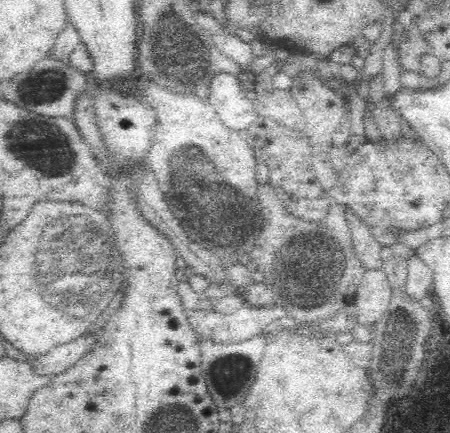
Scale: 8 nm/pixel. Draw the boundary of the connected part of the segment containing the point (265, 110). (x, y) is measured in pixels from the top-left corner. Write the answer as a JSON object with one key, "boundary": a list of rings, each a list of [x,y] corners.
{"boundary":[[[276,89],[272,95],[265,94],[262,95],[262,97],[254,95],[252,103],[254,103],[258,115],[272,117],[272,119],[276,119],[280,125],[294,127],[294,115],[296,115],[298,105],[292,101],[290,91],[278,91],[278,89]]]}

